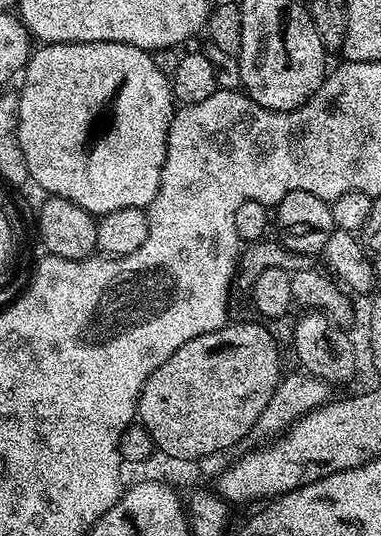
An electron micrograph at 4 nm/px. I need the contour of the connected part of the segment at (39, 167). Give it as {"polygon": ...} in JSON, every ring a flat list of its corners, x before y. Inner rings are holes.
{"polygon":[[101,40,100,42,92,42,91,44,42,44,35,47,30,53,30,60,26,63,24,71,21,73,20,81,22,80,22,88,17,89,18,93,18,137,20,138,20,146,24,150,24,162,28,166,30,171,29,179,35,180,40,187,43,188,43,193,59,196,60,198,68,198,68,202,76,202,76,206,80,206,84,210,88,210,95,218,100,216,107,216,112,214,112,210,128,210,129,208,141,208,143,210,149,208,151,202,156,198,158,193,158,187,160,186,160,174,162,173,162,167,164,166,164,158,166,157,166,139,168,138,168,130,170,129,170,123,174,117,176,111,176,101,172,91,171,81,164,74,160,74,160,70,156,70,156,62,154,61,151,53,145,52,142,48,137,48,131,44,117,44,111,40],[98,62,106,64,106,74,110,74,110,78,106,78,106,86,102,88,104,90,104,98,108,96,108,86,110,90,114,92,120,84,122,84,122,120,118,120,120,124,116,124,116,128,110,128,112,132,108,134,106,138,106,148,102,148,102,142,100,146,96,146,96,152,92,148,88,148,86,144,86,138,84,138,84,130,88,128,88,116,92,114,92,110,86,110,82,112,82,124,76,124,76,102,92,102,92,66,94,66,94,74,96,72,96,66]]}

